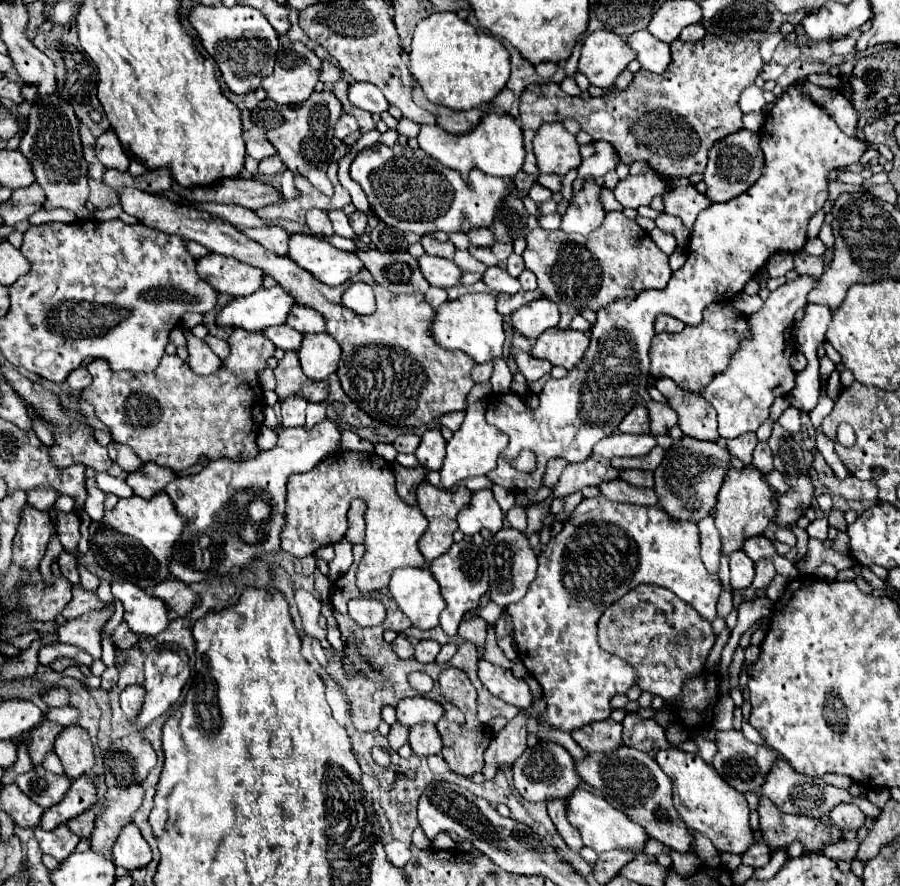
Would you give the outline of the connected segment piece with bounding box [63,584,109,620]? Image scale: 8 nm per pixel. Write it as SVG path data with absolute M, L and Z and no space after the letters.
M75 584L73 586L73 600L63 610L63 616L71 620L71 618L79 618L81 614L91 612L91 610L103 610L105 606L109 606L109 604L99 600L97 590L83 590L81 584Z

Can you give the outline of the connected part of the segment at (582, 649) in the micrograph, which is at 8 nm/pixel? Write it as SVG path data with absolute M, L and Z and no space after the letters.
M603 496L581 500L573 516L563 524L563 530L545 544L539 556L537 578L531 582L527 596L519 604L511 604L507 610L515 624L513 640L517 644L519 658L541 684L547 700L547 712L541 716L543 722L571 732L583 724L609 718L609 700L615 694L625 694L631 686L635 686L635 672L631 672L631 668L627 668L627 664L623 664L617 656L601 650L597 644L597 620L607 606L639 584L663 586L675 592L707 620L713 620L717 614L715 604L721 594L721 582L715 574L707 572L701 562L699 532L693 522L679 522L661 506L621 504Z

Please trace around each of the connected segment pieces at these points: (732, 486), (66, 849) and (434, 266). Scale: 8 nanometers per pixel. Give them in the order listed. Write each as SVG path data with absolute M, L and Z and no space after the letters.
M745 466L743 470L735 470L735 468L727 470L725 482L717 494L717 504L713 508L715 526L721 534L721 546L723 546L721 554L729 556L735 550L741 550L743 540L763 534L763 530L773 522L775 510L777 510L775 490L765 482L763 474L757 468Z
M61 824L59 828L55 828L55 830L51 830L51 832L47 832L47 830L43 830L43 828L37 828L35 830L35 838L37 838L37 842L39 842L39 848L45 852L45 854L49 854L49 856L53 856L57 862L63 862L69 854L73 854L73 850L75 850L75 846L79 844L79 836L75 836L65 824Z
M423 254L419 258L419 266L423 266L425 280L431 286L439 286L439 288L455 286L463 276L463 272L459 270L459 266L453 260L443 260L439 256Z

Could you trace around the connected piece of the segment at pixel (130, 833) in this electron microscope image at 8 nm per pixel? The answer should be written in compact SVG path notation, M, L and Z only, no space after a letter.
M127 824L119 832L113 844L113 862L127 870L143 868L151 862L151 848L135 824Z

